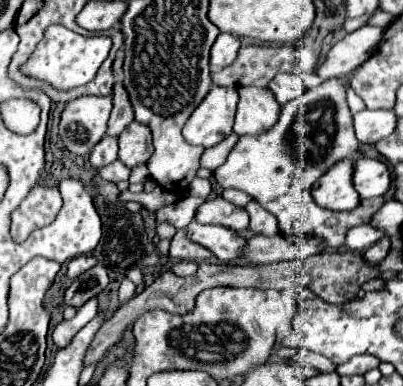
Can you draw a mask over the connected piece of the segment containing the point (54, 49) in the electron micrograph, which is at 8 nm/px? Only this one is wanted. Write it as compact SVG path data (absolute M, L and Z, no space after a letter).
M46 31L44 39L36 45L30 59L22 65L22 73L32 79L46 81L58 91L68 91L68 89L86 85L94 79L98 67L104 63L112 48L112 40L107 36L96 37L94 41L96 41L96 47L102 47L102 51L86 51L82 55L72 55L72 51L64 51L64 43L60 43L60 39L56 43L48 43L48 31Z

